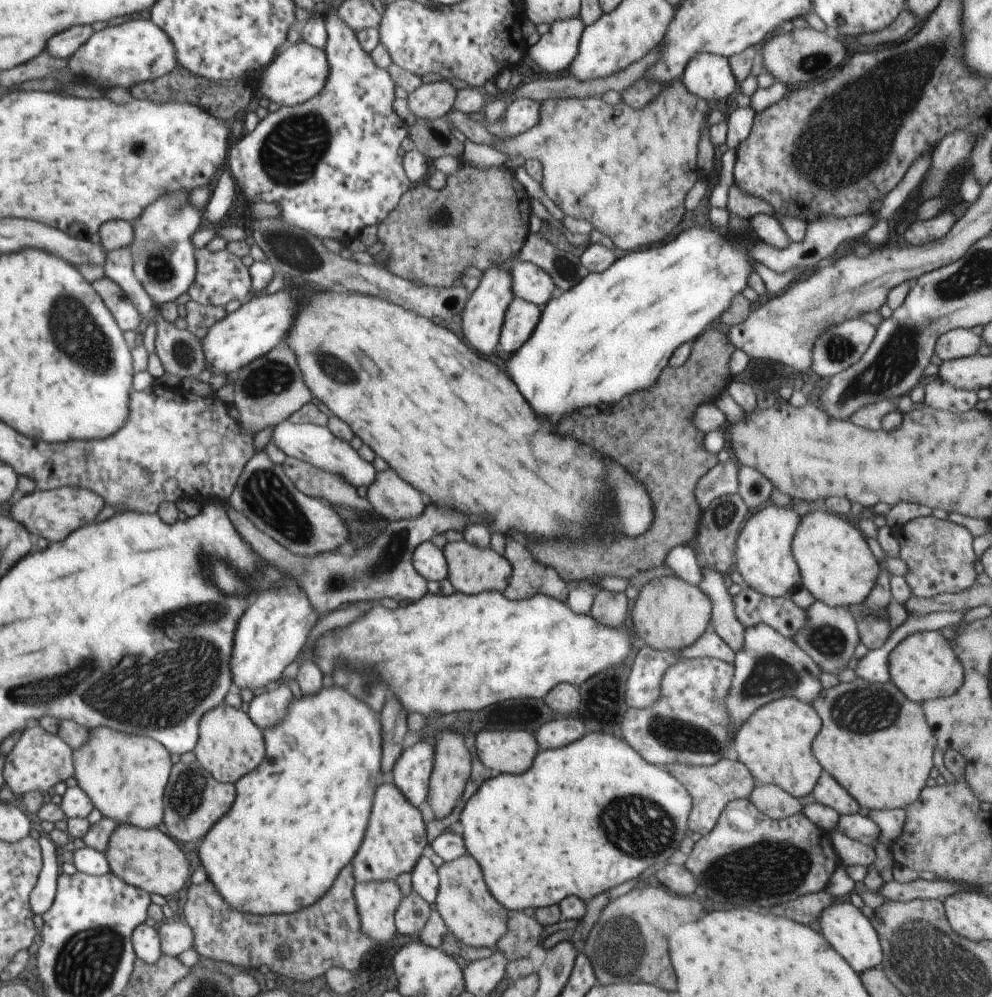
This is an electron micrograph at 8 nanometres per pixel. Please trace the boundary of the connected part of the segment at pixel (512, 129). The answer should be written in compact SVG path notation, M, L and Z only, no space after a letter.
M522 97L514 100L505 110L504 120L486 124L490 133L499 137L515 137L524 131L534 128L540 120L543 104L532 97Z

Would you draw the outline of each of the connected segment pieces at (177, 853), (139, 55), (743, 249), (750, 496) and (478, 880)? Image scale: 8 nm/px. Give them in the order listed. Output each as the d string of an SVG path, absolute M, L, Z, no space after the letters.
M120 823L112 832L105 850L110 870L124 882L148 893L172 896L184 888L190 876L190 866L178 844L159 829L141 829L130 823Z
M140 16L129 18L123 25L118 25L116 27L107 27L98 32L95 32L92 29L91 25L74 26L72 30L65 30L64 32L60 32L60 34L56 35L56 38L50 38L48 46L46 46L45 48L45 51L52 54L52 56L68 59L68 67L55 75L56 79L64 84L63 90L56 93L62 93L63 95L76 95L77 97L86 96L86 98L91 99L100 99L102 97L106 97L105 90L108 87L124 87L125 89L129 90L129 88L131 86L135 86L135 84L151 81L152 79L157 79L160 76L164 76L166 73L172 72L176 68L176 65L178 65L177 54L175 53L175 46L173 45L171 38L168 36L168 34L166 34L165 30L161 29L155 22L152 22L151 19L145 20L142 19Z
M694 226L682 234L678 234L672 242L658 246L658 248L648 248L648 250L638 250L632 254L622 256L620 260L616 259L610 268L603 273L588 273L583 279L580 279L576 286L569 288L567 291L558 292L553 296L548 304L542 307L540 320L532 333L532 336L522 345L518 352L506 362L506 372L508 376L514 380L514 384L518 386L520 392L526 392L526 400L530 402L530 406L542 414L542 416L564 416L564 414L572 414L578 412L584 406L602 406L602 404L612 404L618 402L622 396L636 392L636 390L644 390L648 386L652 386L656 382L656 378L660 376L662 368L668 364L668 358L681 345L693 343L700 333L703 333L716 318L720 317L725 310L731 305L732 298L736 294L740 294L746 284L748 278L752 274L752 258L748 256L748 248L750 244L744 240L736 240L736 238L726 238L724 234L720 234L718 230L712 228L700 228Z
M740 467L737 474L739 485L736 494L748 508L758 508L769 499L775 489L771 482L751 467Z
M464 855L437 868L439 889L435 900L437 911L444 919L452 937L471 947L494 949L506 934L508 911L489 891L479 862Z

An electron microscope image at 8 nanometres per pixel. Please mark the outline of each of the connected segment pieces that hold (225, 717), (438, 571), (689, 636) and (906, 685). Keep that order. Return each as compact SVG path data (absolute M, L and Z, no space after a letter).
M226 704L204 714L200 722L198 744L193 752L200 766L221 783L240 781L249 772L258 768L266 756L263 732L241 709Z
M431 541L424 542L414 549L413 567L427 581L444 580L447 578L447 562L443 549L440 550Z
M674 576L655 578L642 587L634 602L632 624L636 626L635 638L641 645L657 651L682 651L710 630L711 610L711 600L696 585Z
M941 631L908 635L889 654L889 677L908 700L922 704L956 692L963 683L963 666Z

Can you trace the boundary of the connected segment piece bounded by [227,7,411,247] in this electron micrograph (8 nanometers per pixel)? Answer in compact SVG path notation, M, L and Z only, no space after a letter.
M333 7L327 9L323 17L327 32L325 53L329 64L329 75L324 88L310 100L294 106L283 106L275 112L268 113L261 119L254 131L247 133L240 142L233 143L230 154L229 170L227 173L235 178L237 192L248 201L253 202L274 202L280 209L278 220L284 221L289 227L305 230L306 233L313 234L320 240L332 238L338 240L343 246L347 247L351 241L356 239L363 228L368 228L372 224L380 224L389 212L392 212L408 190L410 180L403 167L403 158L398 154L404 138L409 136L410 126L400 119L392 109L395 82L392 80L387 69L380 68L371 57L371 53L365 51L360 46L357 33L337 15L337 10Z

